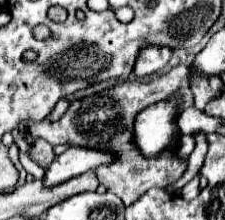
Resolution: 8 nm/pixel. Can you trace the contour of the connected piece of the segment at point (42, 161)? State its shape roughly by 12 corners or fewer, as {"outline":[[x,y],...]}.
{"outline":[[32,141],[28,155],[44,171],[56,159],[54,147]]}

